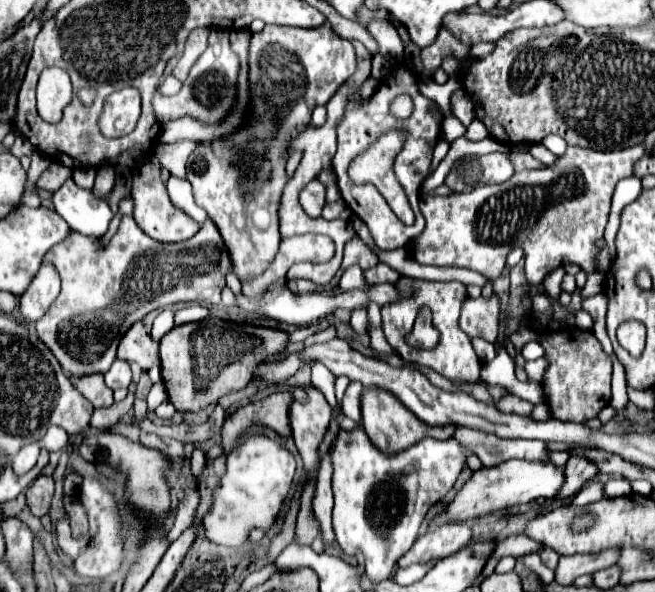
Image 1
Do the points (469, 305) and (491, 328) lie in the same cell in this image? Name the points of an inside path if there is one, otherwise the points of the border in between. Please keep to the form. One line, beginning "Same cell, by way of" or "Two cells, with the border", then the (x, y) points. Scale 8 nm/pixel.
Same cell, by way of (485, 313)

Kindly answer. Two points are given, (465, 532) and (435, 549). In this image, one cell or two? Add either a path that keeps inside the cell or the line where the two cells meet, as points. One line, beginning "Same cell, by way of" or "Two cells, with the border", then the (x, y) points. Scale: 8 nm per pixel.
Same cell, by way of (450, 546)

